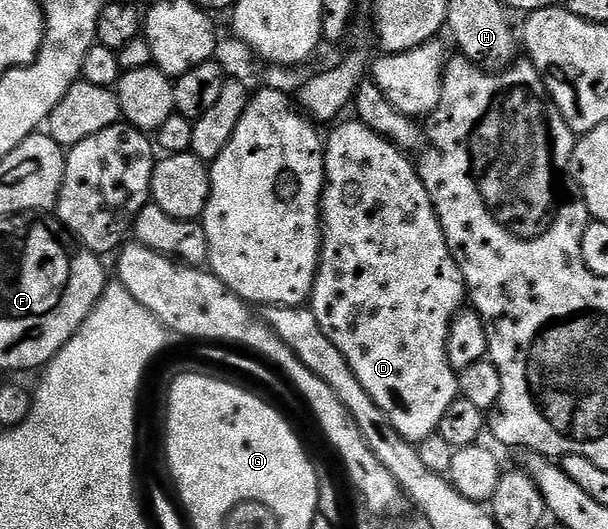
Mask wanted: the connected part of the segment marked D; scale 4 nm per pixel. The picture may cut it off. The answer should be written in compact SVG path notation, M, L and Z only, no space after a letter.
M359 120L352 122L341 121L333 125L329 134L326 134L326 145L324 148L324 196L320 200L320 224L322 227L322 241L320 244L320 267L314 280L314 288L310 299L310 309L314 316L318 316L318 324L326 336L330 336L330 344L346 356L354 376L358 376L358 384L370 392L370 400L386 412L386 420L398 428L398 432L406 440L419 444L426 440L431 434L437 433L442 424L442 416L450 404L460 392L457 371L452 369L448 359L448 328L452 325L456 315L461 313L463 304L466 302L466 287L464 277L450 252L446 242L446 236L442 232L442 224L436 215L436 209L432 203L432 197L426 192L426 184L422 184L420 171L414 165L407 153L399 150L394 144L390 144L378 132L366 128Z

